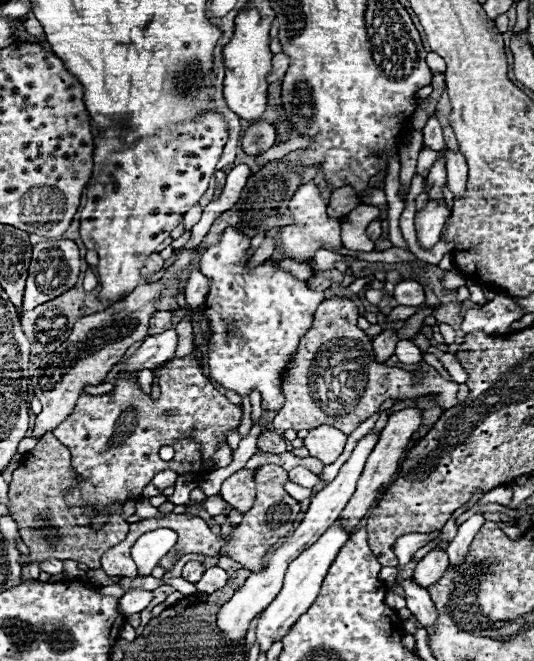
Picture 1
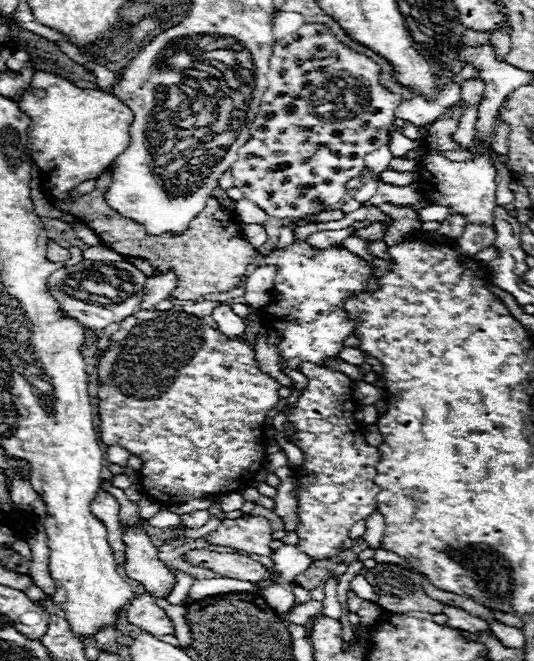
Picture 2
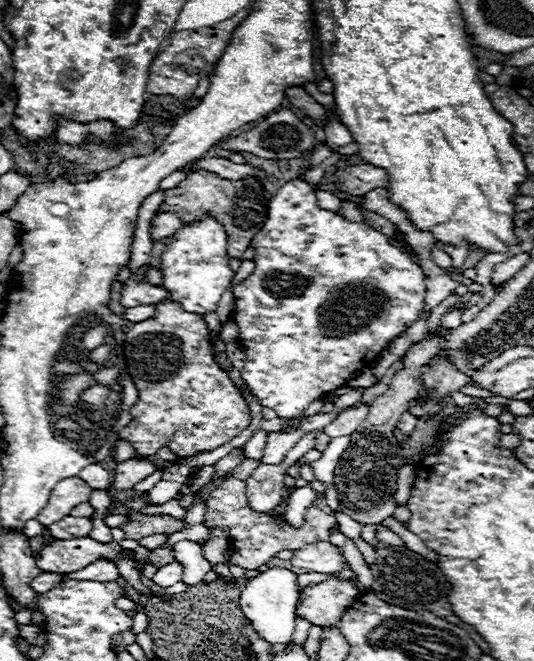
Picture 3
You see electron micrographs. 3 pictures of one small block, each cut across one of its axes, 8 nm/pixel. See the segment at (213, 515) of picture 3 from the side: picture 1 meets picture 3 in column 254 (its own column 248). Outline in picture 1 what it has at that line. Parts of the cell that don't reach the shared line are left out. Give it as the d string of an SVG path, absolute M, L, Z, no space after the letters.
M266 464L266 466L262 466L254 472L254 480L256 480L256 490L258 490L254 506L244 514L244 520L230 532L230 536L214 534L202 518L190 516L190 514L166 514L164 518L148 518L148 520L130 524L130 532L128 532L126 540L104 552L102 570L108 576L136 578L136 574L138 574L136 564L130 556L134 542L144 532L150 532L150 530L156 530L156 528L172 528L178 534L178 542L174 544L170 554L166 554L160 560L160 566L164 570L170 570L174 566L176 556L202 554L202 556L228 556L228 558L244 564L244 568L248 568L250 572L260 572L262 570L262 558L270 550L270 546L276 544L280 538L288 536L290 530L294 528L294 520L296 520L296 514L300 512L300 504L292 496L288 496L288 492L284 490L284 482L288 480L288 474L286 474L284 468L280 468L276 464Z

